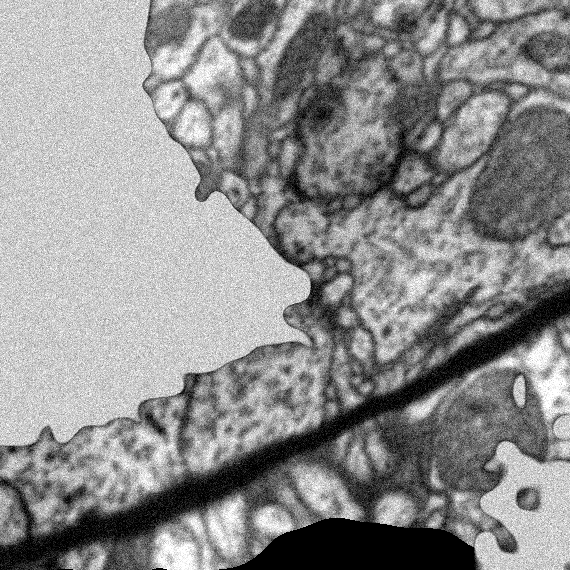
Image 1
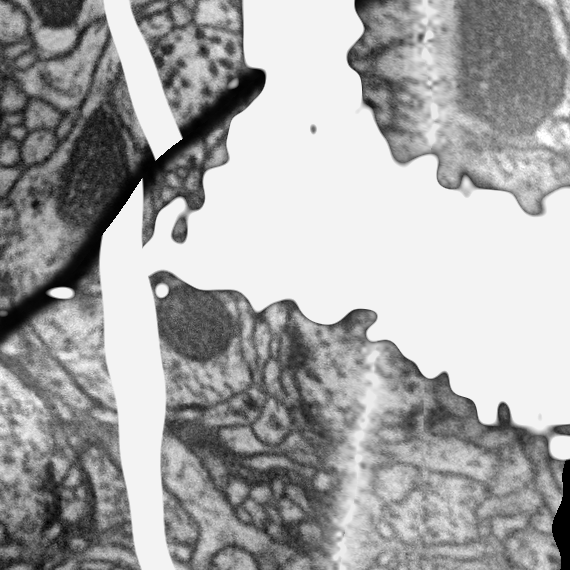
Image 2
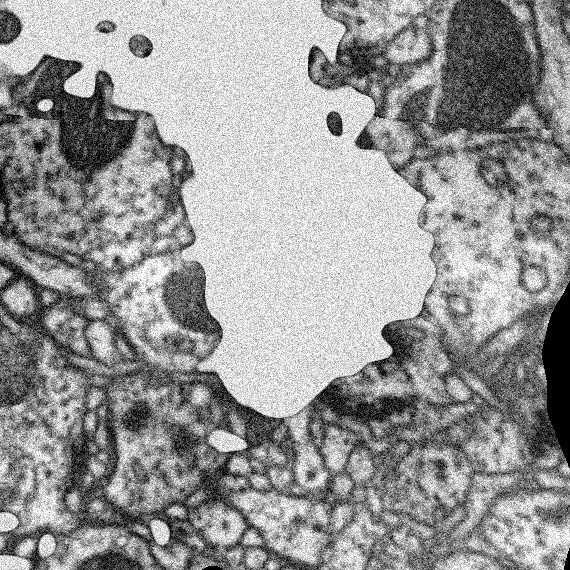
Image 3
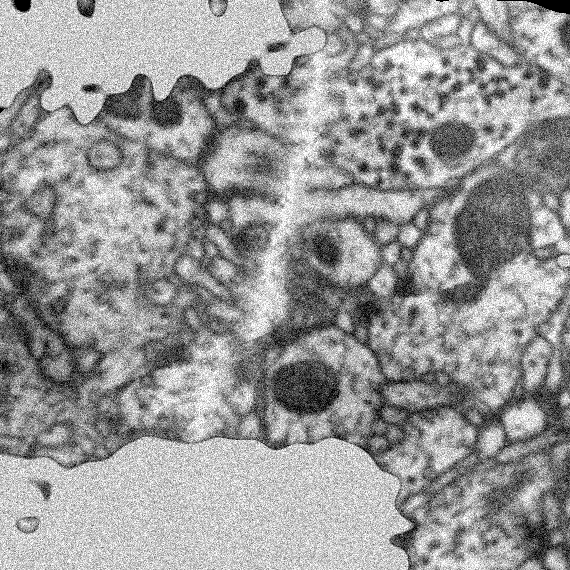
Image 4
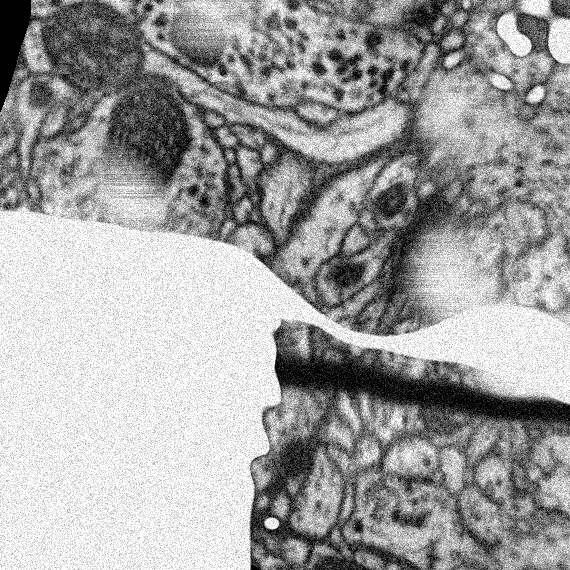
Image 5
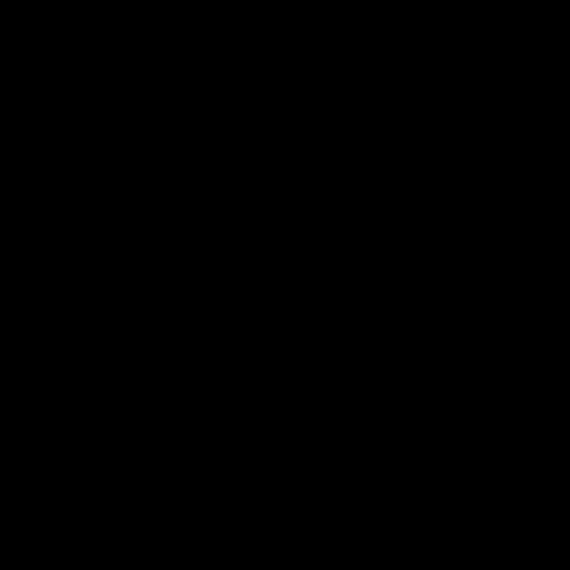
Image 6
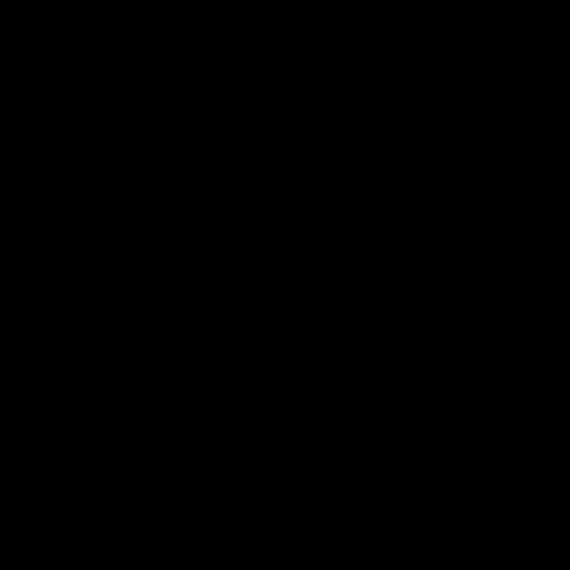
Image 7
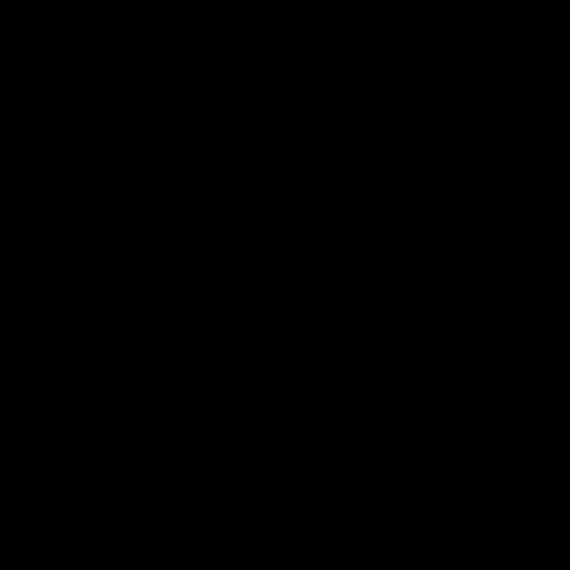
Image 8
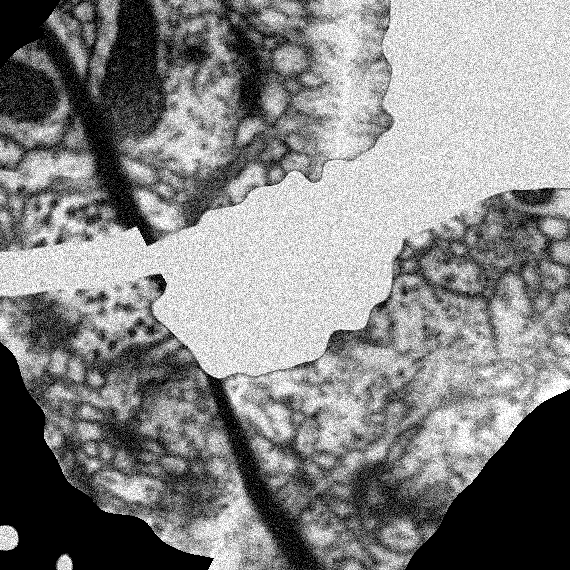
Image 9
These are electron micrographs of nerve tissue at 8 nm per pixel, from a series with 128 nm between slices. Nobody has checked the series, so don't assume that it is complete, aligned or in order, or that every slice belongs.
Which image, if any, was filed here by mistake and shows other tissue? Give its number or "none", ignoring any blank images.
1

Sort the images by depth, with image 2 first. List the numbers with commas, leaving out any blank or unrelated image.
2, 3, 4, 5, 9

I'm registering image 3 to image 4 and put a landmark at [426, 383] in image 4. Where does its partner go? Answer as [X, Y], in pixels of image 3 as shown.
[94, 272]

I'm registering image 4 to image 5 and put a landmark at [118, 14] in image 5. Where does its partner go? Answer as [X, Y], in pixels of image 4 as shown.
[531, 125]

